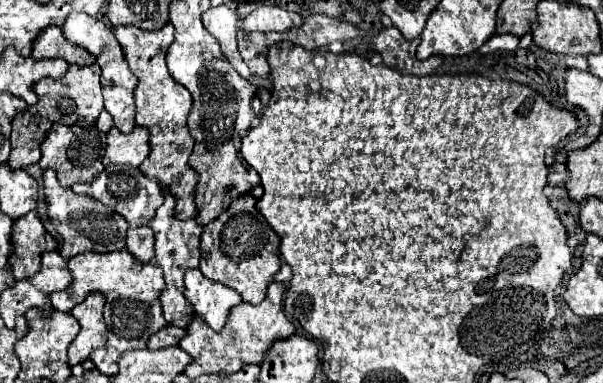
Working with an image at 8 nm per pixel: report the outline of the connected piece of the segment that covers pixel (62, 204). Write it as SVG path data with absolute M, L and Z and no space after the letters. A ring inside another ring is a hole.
M47 169L43 173L45 183L45 199L47 199L47 215L59 235L63 237L63 245L59 253L67 259L85 253L85 251L97 251L97 253L111 253L125 249L125 233L127 233L127 221L117 215L115 211L109 211L103 207L103 203L97 203L97 199L89 195L77 195L71 189L65 189L57 181L57 173L53 169Z

